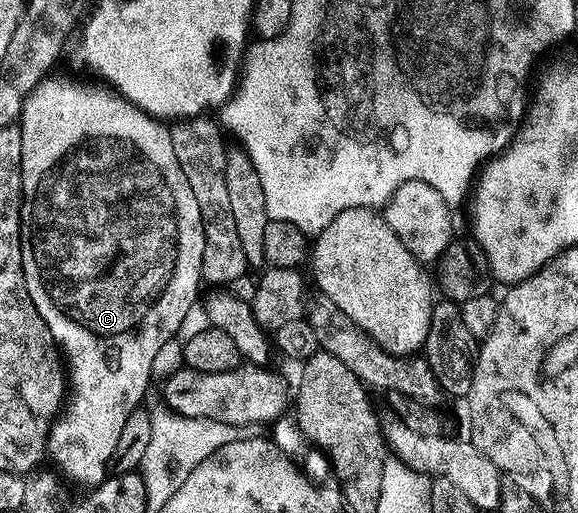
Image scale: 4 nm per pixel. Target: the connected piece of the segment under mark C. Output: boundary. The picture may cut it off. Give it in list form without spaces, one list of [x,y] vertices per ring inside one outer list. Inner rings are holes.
[[[52,77],[42,79],[29,91],[28,96],[22,103],[21,116],[19,118],[19,128],[21,131],[21,266],[23,267],[23,275],[27,283],[27,295],[35,307],[35,311],[39,311],[43,323],[47,323],[47,327],[51,331],[54,341],[57,342],[63,354],[64,364],[67,366],[68,380],[71,382],[71,400],[62,408],[57,420],[49,428],[49,439],[47,442],[48,456],[50,458],[53,456],[53,461],[58,466],[53,465],[69,481],[71,479],[78,481],[81,485],[89,485],[85,487],[96,487],[102,481],[106,480],[107,470],[110,468],[113,456],[115,455],[115,446],[119,443],[119,435],[127,423],[127,415],[131,415],[131,411],[138,409],[142,402],[144,402],[141,400],[144,399],[145,392],[149,389],[149,381],[151,382],[151,378],[153,377],[151,362],[155,360],[155,354],[158,353],[159,347],[163,347],[163,343],[167,343],[176,338],[177,332],[179,331],[179,323],[187,316],[187,311],[191,311],[191,307],[198,304],[199,297],[197,297],[197,288],[202,288],[203,285],[201,264],[203,263],[203,251],[205,250],[205,232],[203,231],[203,219],[199,211],[199,203],[195,200],[195,194],[191,191],[191,183],[187,183],[187,175],[183,175],[183,167],[179,167],[179,159],[175,159],[175,147],[171,143],[170,130],[168,128],[164,129],[161,126],[164,124],[158,118],[151,116],[149,113],[145,113],[144,110],[127,100],[127,98],[122,97],[120,93],[114,91],[112,88],[104,87],[105,89],[100,89],[97,85],[80,85],[77,81],[60,81],[59,78]]]

